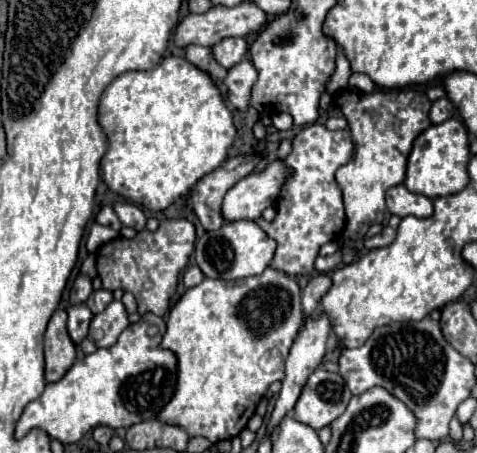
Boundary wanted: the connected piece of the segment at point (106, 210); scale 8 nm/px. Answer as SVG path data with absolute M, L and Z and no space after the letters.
M103 207L103 209L99 211L99 215L97 215L97 223L107 225L107 227L111 227L111 229L115 229L115 231L121 229L121 221L119 221L119 217L115 215L113 207Z

